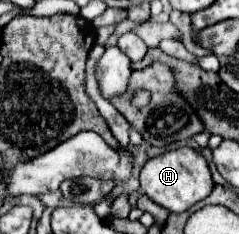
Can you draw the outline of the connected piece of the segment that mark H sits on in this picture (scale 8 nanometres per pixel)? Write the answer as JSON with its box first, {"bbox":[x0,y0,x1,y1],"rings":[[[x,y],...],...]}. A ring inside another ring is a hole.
{"bbox":[140,148,214,214],"rings":[[[176,148],[176,150],[162,154],[162,156],[150,158],[144,164],[144,168],[140,172],[140,186],[152,202],[156,202],[158,206],[178,214],[178,212],[188,210],[192,204],[204,200],[212,192],[214,180],[212,180],[208,162],[204,160],[204,156],[198,150]]]}

